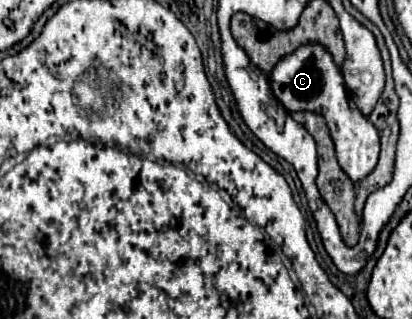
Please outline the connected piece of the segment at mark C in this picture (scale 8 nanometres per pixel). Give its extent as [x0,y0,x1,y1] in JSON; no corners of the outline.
[269,44,379,184]

